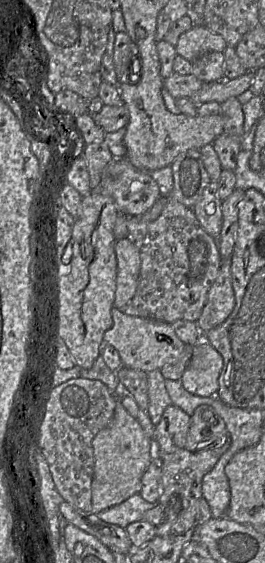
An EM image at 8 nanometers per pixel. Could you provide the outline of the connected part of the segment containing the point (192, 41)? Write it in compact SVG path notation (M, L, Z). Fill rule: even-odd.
M195 24L189 31L180 35L175 45L176 53L193 62L209 52L224 52L225 39L208 29L204 24Z

